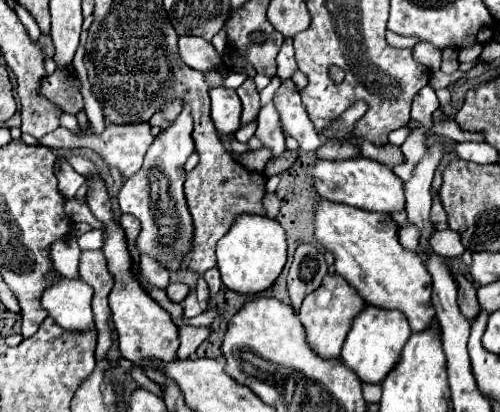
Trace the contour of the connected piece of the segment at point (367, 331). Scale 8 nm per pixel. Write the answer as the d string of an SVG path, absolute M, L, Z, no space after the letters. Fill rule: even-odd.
M366 305L366 309L354 319L354 325L344 341L340 359L356 371L362 383L382 383L392 367L396 367L396 363L400 361L400 353L410 335L412 331L408 327L408 319L400 311L386 311Z

